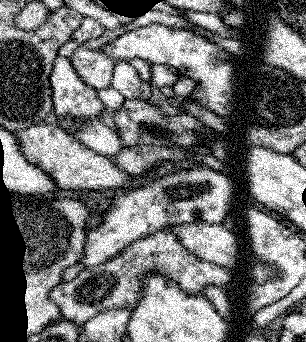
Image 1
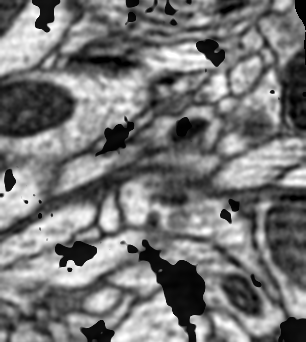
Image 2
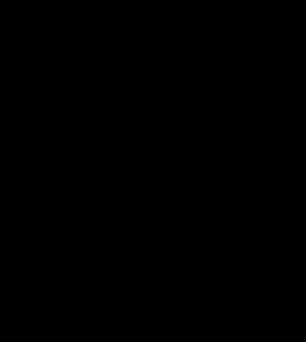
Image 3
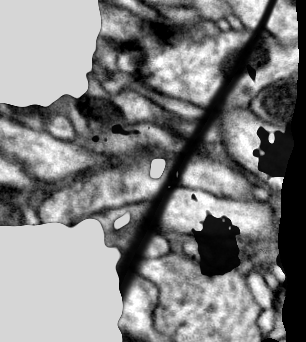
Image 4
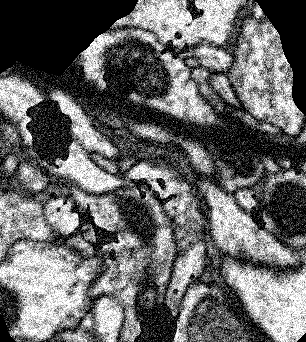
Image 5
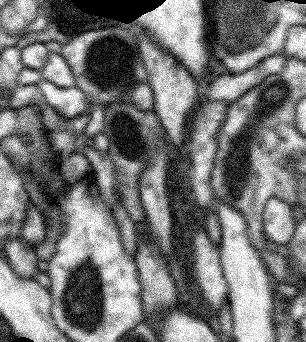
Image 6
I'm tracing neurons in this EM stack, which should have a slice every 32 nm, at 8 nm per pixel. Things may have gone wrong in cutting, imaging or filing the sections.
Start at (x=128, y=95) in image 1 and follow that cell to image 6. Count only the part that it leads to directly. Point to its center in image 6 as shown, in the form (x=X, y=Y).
(x=71, y=102)

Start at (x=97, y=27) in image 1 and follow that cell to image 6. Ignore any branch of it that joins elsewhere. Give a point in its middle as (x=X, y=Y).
(x=36, y=55)

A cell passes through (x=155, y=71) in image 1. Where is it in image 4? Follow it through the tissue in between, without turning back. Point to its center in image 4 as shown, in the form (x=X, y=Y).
(x=107, y=59)

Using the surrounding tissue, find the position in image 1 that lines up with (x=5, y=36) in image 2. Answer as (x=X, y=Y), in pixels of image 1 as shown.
(x=283, y=30)

